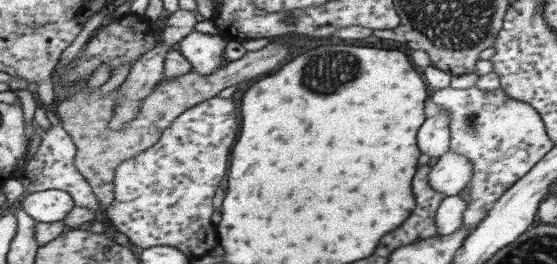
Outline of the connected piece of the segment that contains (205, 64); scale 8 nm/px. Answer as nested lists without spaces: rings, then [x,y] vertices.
[[[193,31],[177,46],[193,65],[194,72],[213,75],[223,67],[228,42],[219,33],[216,35]]]

